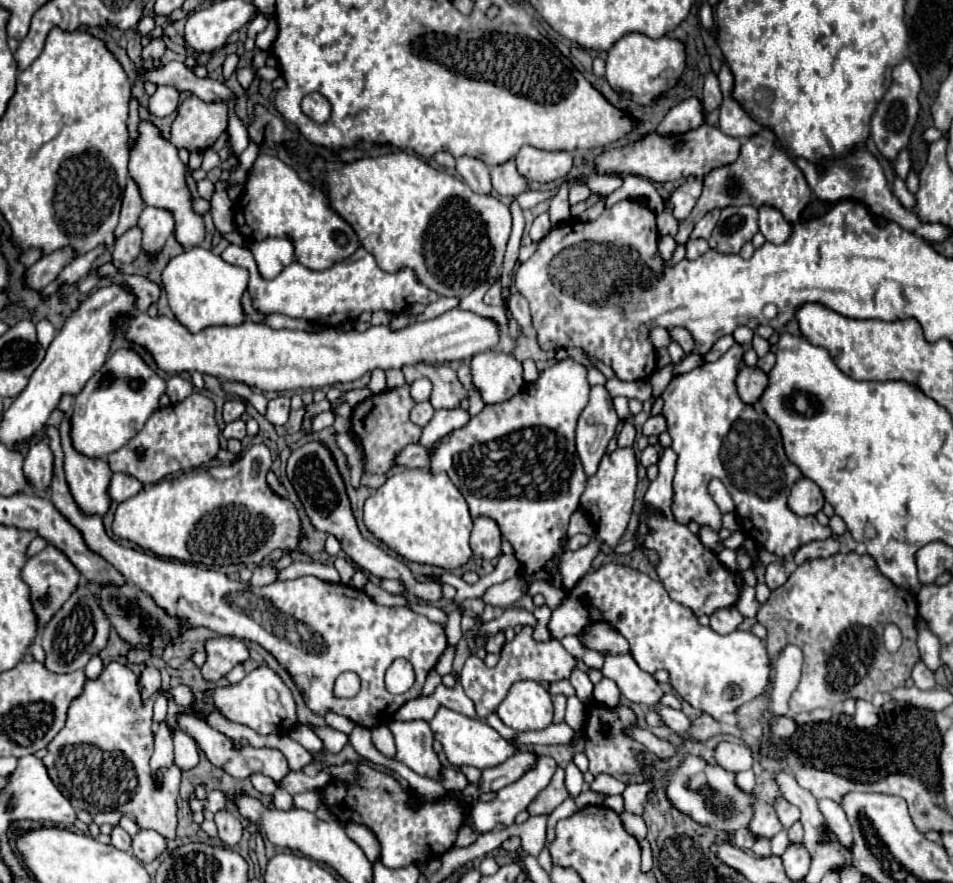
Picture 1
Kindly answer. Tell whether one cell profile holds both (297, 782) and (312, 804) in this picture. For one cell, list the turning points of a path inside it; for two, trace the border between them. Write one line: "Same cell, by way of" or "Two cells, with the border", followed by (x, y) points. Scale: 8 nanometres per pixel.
Two cells, with the border (294, 796), (296, 796), (298, 793), (305, 793), (306, 791), (311, 791), (317, 788), (320, 788), (322, 790)

